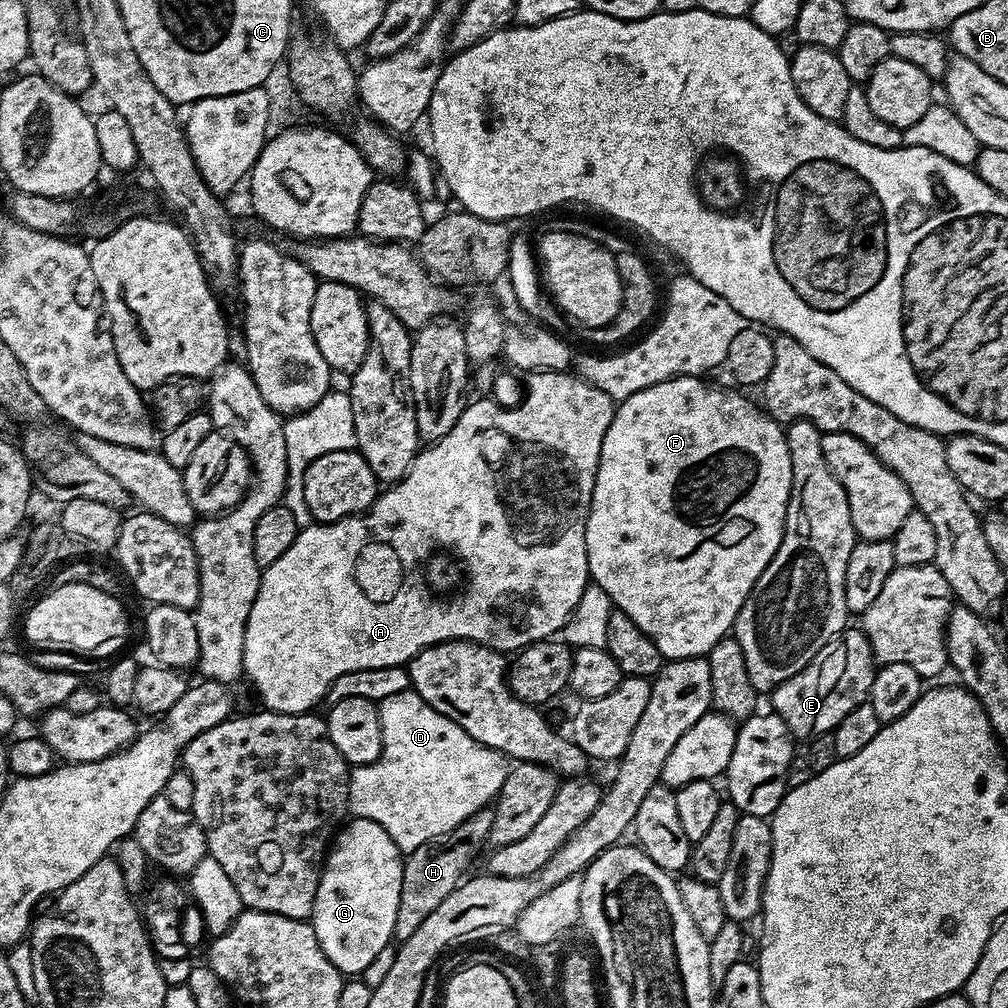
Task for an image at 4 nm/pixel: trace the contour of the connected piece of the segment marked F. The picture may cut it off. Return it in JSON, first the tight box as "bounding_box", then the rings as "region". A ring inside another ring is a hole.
{"bounding_box":[586,376,792,661],"region":[[[675,376],[672,379],[660,381],[648,389],[638,390],[636,393],[630,394],[624,401],[615,405],[612,421],[606,430],[606,438],[602,438],[600,461],[598,462],[598,470],[594,478],[594,490],[592,491],[592,501],[590,502],[590,514],[586,522],[586,554],[588,555],[588,575],[591,583],[602,586],[602,590],[606,590],[606,594],[612,599],[613,605],[619,611],[625,612],[630,618],[634,618],[638,630],[642,630],[642,634],[646,634],[656,643],[656,649],[664,655],[665,661],[694,658],[695,656],[707,657],[708,651],[719,640],[723,640],[725,636],[733,631],[738,614],[742,610],[742,606],[746,602],[750,590],[754,590],[754,586],[758,582],[762,570],[766,570],[766,566],[770,566],[770,562],[782,542],[782,538],[784,537],[784,523],[786,522],[786,514],[788,513],[788,499],[792,493],[792,467],[790,466],[790,450],[786,446],[786,438],[784,437],[785,429],[777,420],[772,419],[757,401],[756,405],[754,401],[747,400],[742,393],[735,392],[735,390],[740,390],[737,390],[735,387],[732,387],[733,389],[719,388],[718,385],[707,384],[706,381],[708,380],[700,376]]]}

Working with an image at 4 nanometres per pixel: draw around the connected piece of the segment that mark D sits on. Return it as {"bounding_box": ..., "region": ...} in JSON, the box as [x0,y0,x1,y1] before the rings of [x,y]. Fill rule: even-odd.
{"bounding_box":[348,690,510,850],"region":[[[409,690],[402,694],[390,694],[390,698],[379,701],[378,707],[380,710],[380,725],[382,726],[382,750],[380,751],[380,756],[372,764],[353,767],[348,777],[348,807],[353,817],[378,822],[378,826],[382,826],[382,830],[386,830],[386,834],[390,834],[390,838],[394,838],[396,845],[401,850],[404,850],[409,847],[408,836],[420,836],[423,834],[424,828],[435,826],[436,808],[479,810],[499,797],[500,788],[506,782],[510,771],[508,757],[502,755],[498,750],[482,746],[477,740],[470,738],[470,734],[466,734],[466,730],[462,730],[462,726],[458,726],[458,722],[450,722],[450,718],[446,718],[446,714],[438,714],[438,710],[431,708],[417,692]]]}

